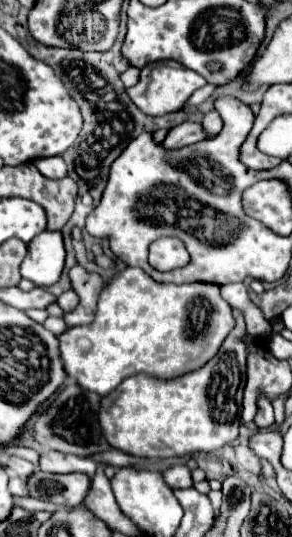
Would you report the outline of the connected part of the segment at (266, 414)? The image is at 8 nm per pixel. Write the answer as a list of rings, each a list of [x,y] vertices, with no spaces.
[[[262,398],[258,406],[260,406],[260,408],[258,408],[258,414],[256,414],[256,420],[254,420],[256,426],[258,426],[258,428],[270,428],[270,426],[274,424],[272,404],[270,404],[266,398]]]

